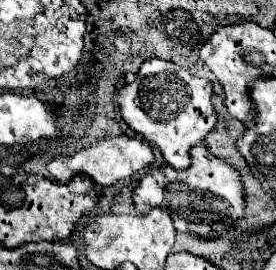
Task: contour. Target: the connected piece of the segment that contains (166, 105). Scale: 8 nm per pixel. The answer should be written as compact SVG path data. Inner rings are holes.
M152 58L144 62L144 68L140 68L138 72L138 80L134 80L132 84L124 86L120 90L118 96L118 104L120 104L120 112L124 122L140 136L146 138L148 144L158 146L166 158L166 162L178 170L184 170L190 166L190 150L192 146L204 144L208 132L214 130L216 126L216 110L212 106L212 84L206 78L198 78L192 76L188 70L184 70L182 66L174 64L174 62L166 62L160 58Z

